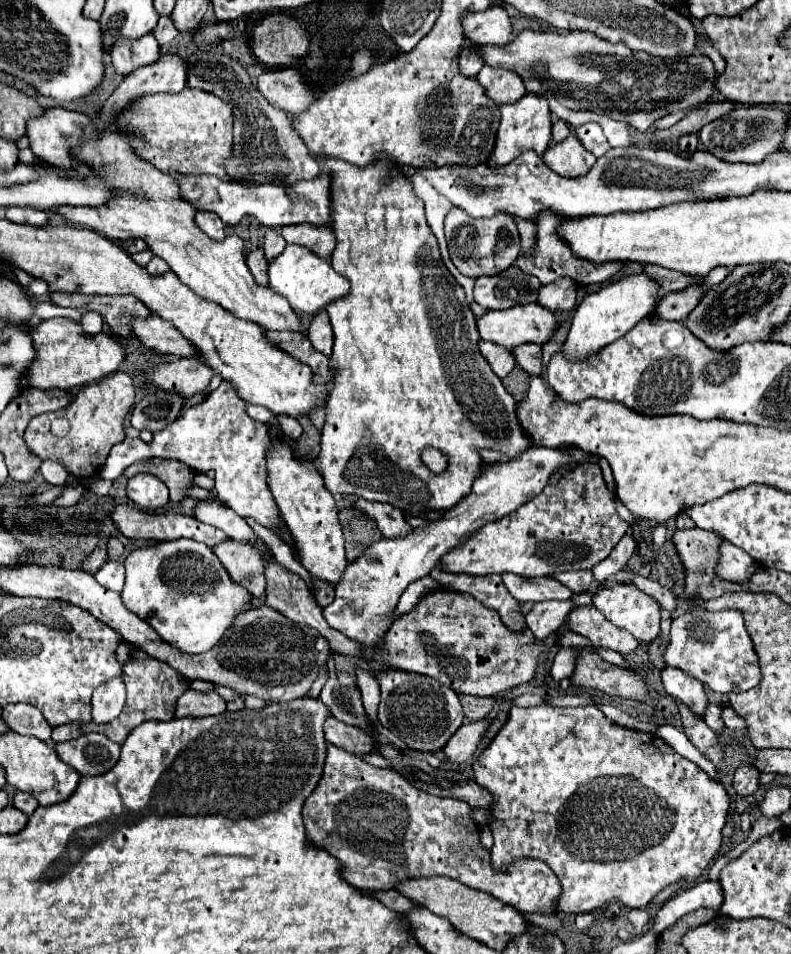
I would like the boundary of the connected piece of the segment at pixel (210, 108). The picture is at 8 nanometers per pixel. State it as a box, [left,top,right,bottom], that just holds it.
[119,87,245,183]

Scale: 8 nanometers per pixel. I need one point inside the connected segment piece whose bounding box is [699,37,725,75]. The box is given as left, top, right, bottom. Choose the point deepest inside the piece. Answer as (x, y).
(706, 47)

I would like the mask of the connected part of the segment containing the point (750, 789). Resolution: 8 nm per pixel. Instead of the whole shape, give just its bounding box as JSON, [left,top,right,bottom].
[733,763,761,797]

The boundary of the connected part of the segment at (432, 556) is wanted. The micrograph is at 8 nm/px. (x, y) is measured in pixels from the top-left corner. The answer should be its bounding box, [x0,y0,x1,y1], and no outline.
[323,447,571,647]

